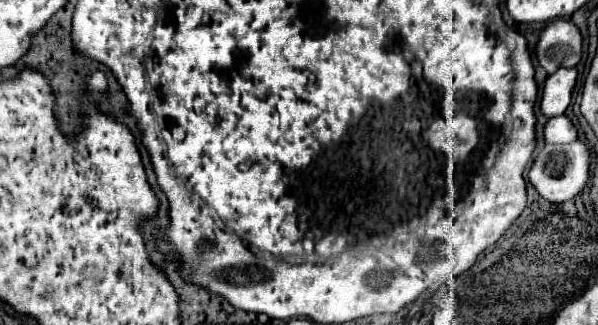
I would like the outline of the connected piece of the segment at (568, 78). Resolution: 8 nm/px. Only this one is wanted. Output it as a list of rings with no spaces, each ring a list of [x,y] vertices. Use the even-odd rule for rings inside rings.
[[[560,68],[558,72],[546,78],[544,94],[540,102],[544,116],[552,118],[552,116],[560,116],[566,112],[570,98],[572,98],[572,90],[576,86],[576,78],[578,78],[576,68]]]

